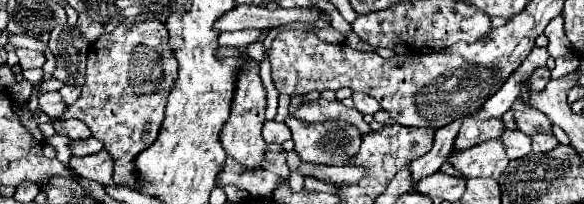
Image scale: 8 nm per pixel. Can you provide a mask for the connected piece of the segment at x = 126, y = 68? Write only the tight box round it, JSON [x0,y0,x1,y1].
[55,19,177,187]

